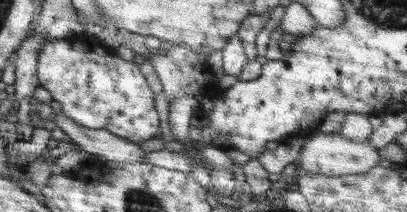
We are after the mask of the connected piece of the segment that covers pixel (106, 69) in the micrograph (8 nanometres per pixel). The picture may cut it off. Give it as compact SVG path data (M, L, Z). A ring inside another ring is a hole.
M65 38L44 42L38 54L36 74L39 85L62 105L64 116L82 128L105 129L136 144L157 136L159 114L139 65L103 48L78 50L74 42L67 42Z

